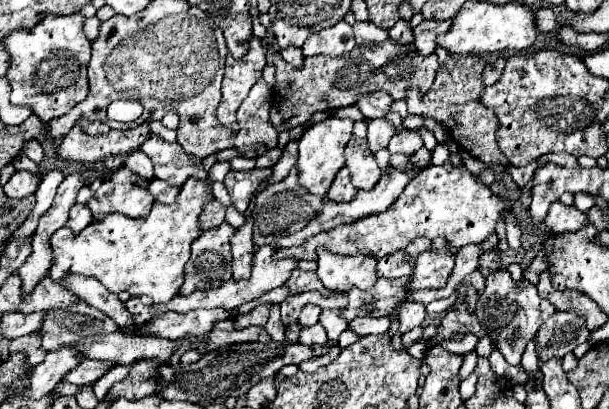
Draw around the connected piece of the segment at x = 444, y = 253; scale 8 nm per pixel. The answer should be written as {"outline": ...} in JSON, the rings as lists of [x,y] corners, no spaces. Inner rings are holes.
{"outline":[[[431,249],[421,253],[413,269],[413,281],[409,289],[419,291],[445,287],[453,271],[453,265],[455,265],[455,249],[439,249],[439,251]]]}

